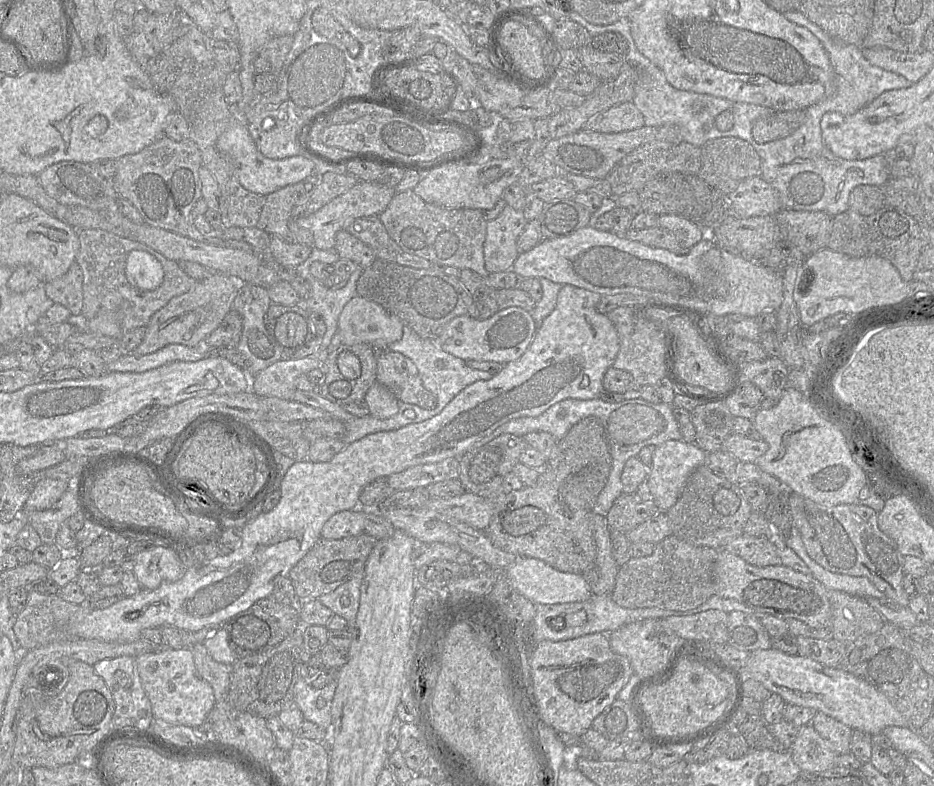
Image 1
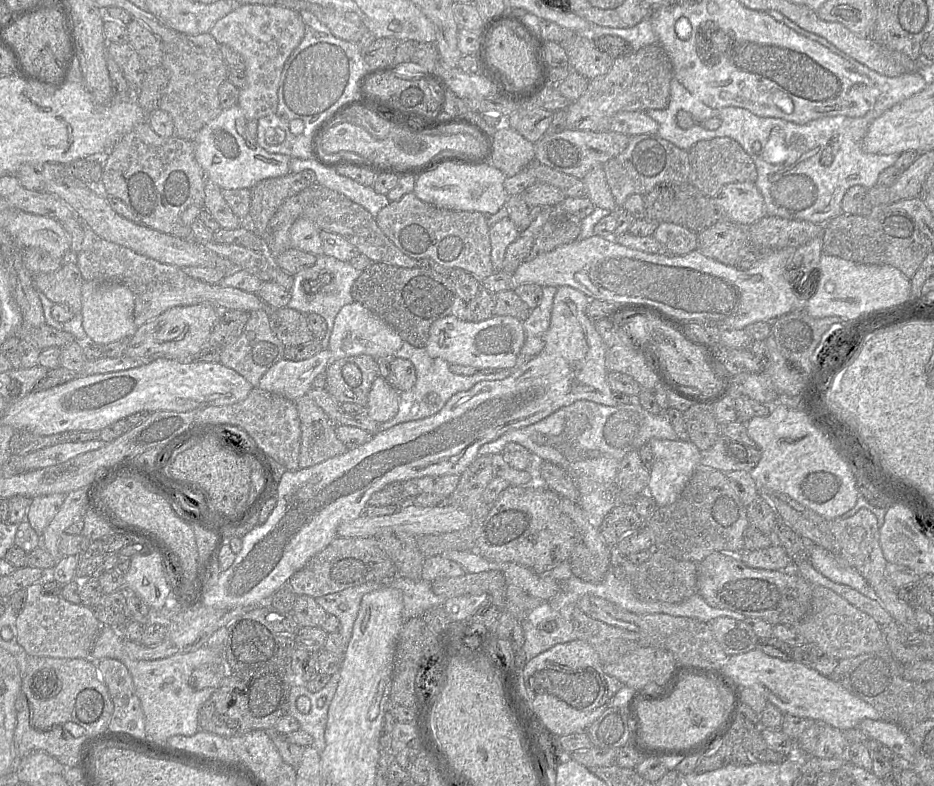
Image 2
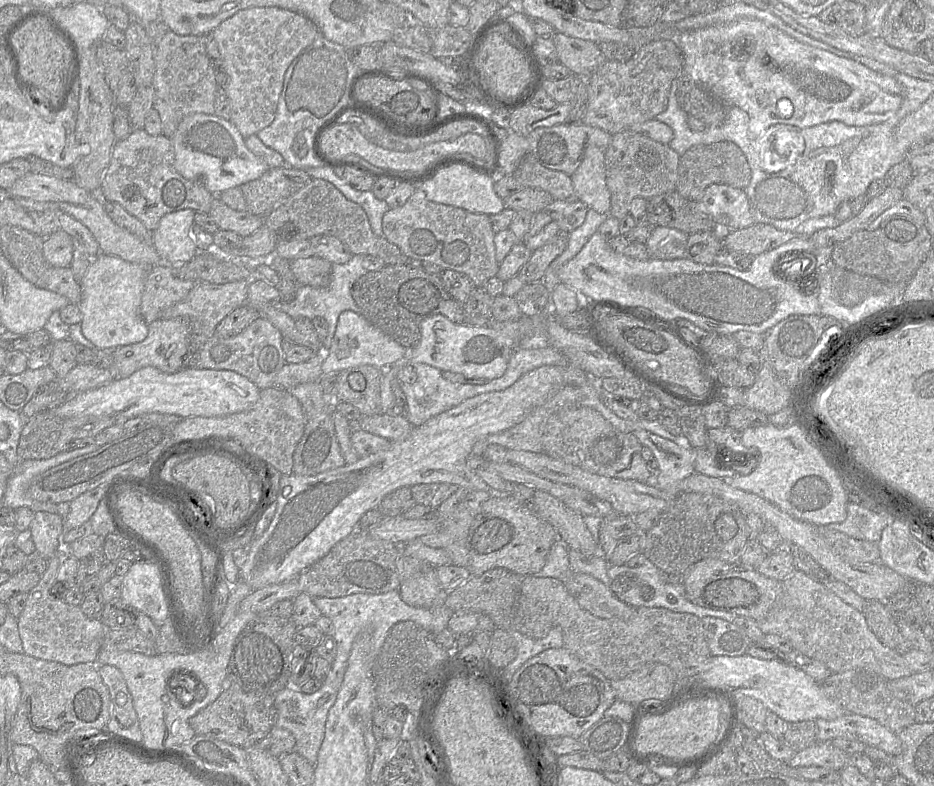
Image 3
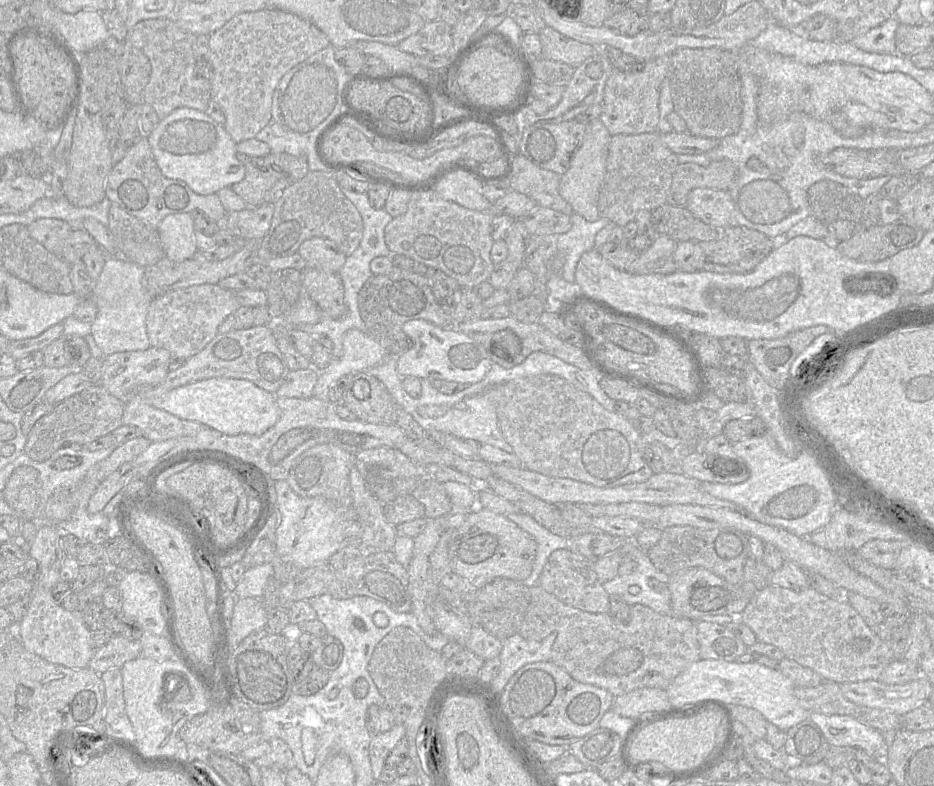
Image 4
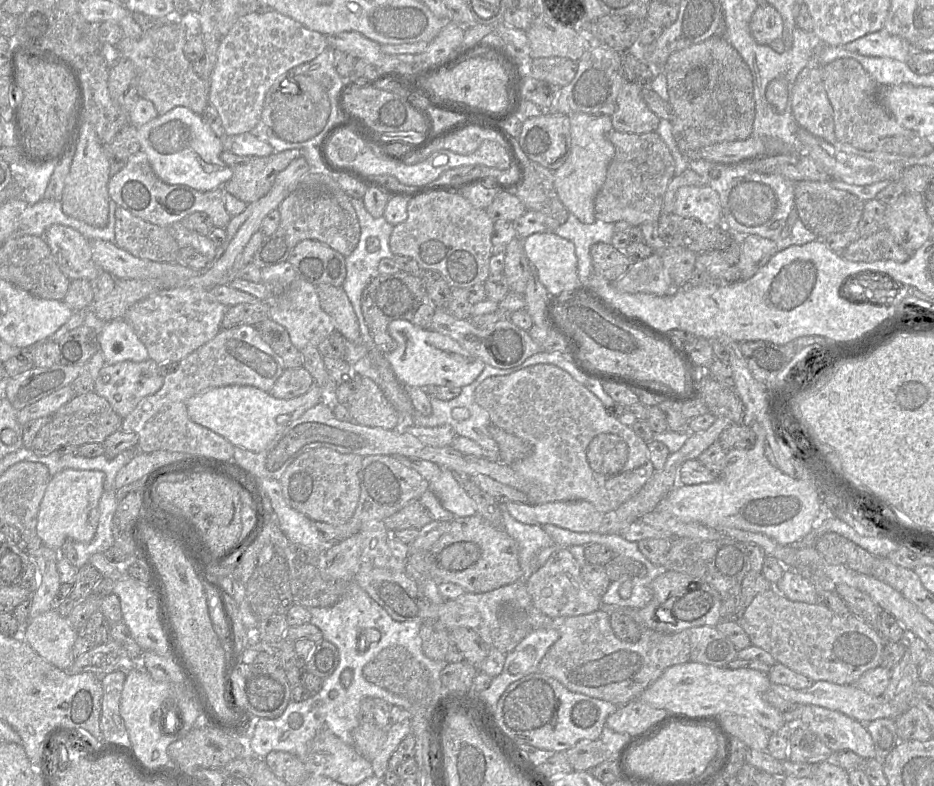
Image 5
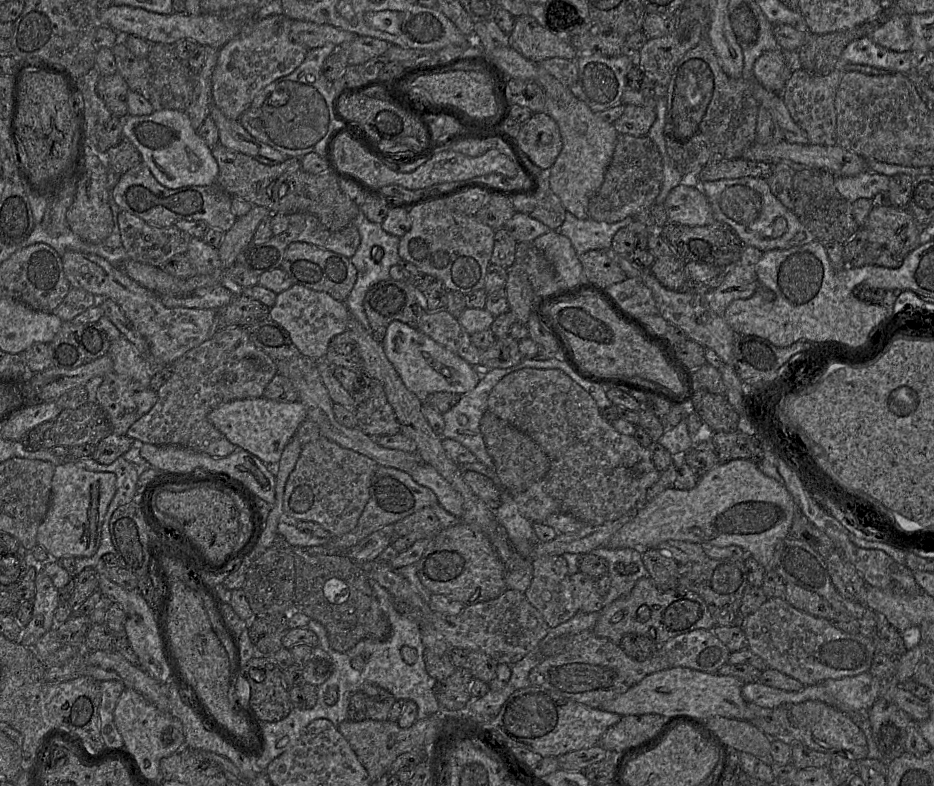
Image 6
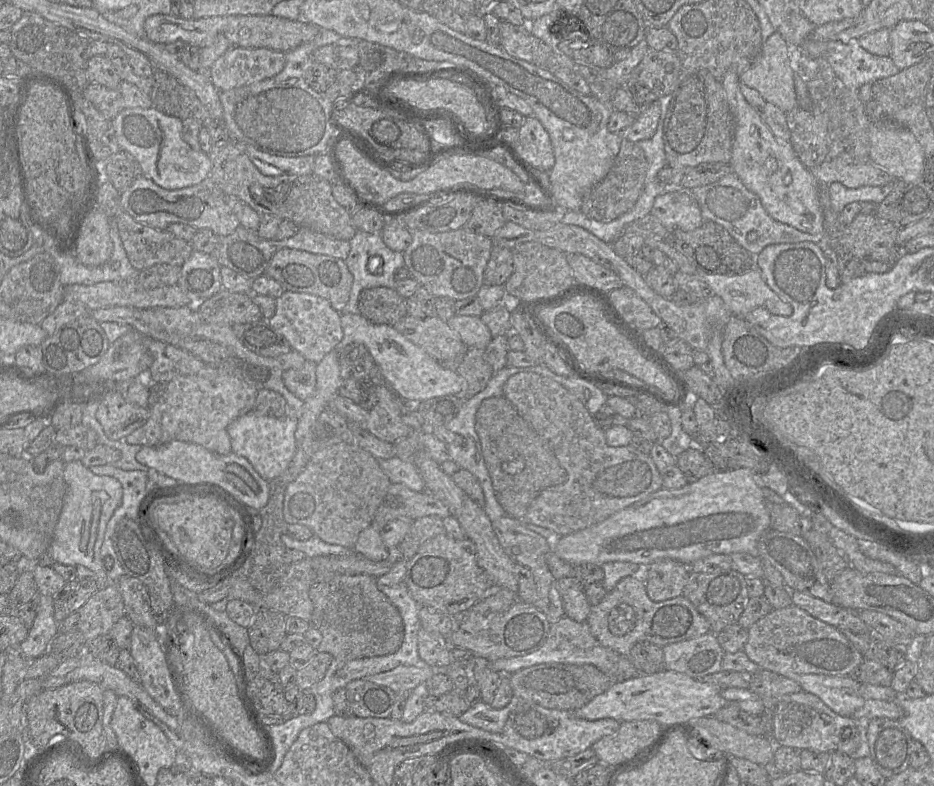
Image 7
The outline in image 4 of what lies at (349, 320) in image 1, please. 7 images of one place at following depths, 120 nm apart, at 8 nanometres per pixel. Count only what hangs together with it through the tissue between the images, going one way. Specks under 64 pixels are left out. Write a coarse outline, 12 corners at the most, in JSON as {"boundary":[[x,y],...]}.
{"boundary":[[355,328],[343,337],[341,356],[319,371],[313,397],[327,399],[343,375],[365,371],[388,356]]}

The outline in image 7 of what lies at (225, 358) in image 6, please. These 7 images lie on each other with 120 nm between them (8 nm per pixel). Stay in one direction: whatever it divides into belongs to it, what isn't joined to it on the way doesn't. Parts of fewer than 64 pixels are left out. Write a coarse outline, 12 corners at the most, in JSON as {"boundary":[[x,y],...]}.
{"boundary":[[223,370],[176,376],[125,437],[232,453],[228,425],[258,390]]}

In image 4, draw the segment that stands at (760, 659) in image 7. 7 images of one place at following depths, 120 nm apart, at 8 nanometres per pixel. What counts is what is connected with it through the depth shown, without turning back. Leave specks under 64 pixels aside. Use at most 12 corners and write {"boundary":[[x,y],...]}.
{"boundary":[[768,584],[741,621],[838,684],[878,680],[889,643],[840,597]]}

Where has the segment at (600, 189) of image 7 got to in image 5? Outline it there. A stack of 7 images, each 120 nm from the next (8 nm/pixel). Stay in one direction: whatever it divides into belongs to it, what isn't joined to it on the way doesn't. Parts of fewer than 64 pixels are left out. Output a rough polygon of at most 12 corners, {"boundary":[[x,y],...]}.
{"boundary":[[613,130],[596,219],[657,222],[675,162],[656,131]]}

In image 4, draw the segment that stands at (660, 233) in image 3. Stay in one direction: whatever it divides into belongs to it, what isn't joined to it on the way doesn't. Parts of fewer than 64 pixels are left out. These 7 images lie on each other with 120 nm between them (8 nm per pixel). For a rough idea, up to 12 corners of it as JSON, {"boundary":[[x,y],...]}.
{"boundary":[[659,234],[628,272],[672,274],[676,241]]}

